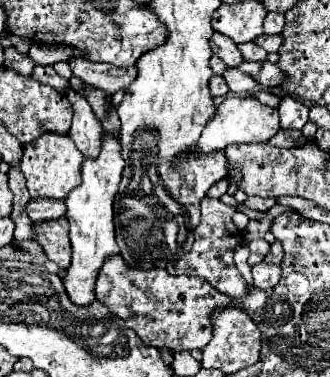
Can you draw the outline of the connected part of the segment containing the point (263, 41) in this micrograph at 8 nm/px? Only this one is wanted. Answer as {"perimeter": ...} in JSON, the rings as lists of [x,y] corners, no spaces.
{"perimeter":[[[262,34],[260,38],[254,38],[254,44],[260,44],[266,52],[276,52],[282,44],[282,36],[268,36],[268,34]]]}

